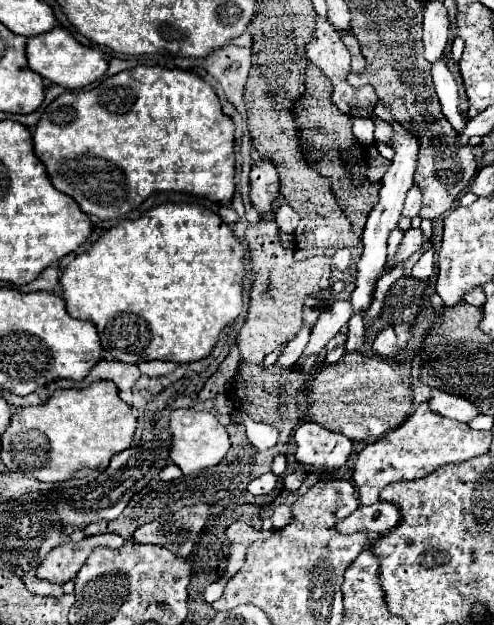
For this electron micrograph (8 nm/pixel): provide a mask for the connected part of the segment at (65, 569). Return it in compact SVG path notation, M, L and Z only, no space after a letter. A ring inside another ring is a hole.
M98 534L98 536L86 536L80 542L58 544L58 548L54 548L38 566L36 578L64 584L78 574L78 570L84 566L86 558L96 546L120 548L122 544L124 540L118 534Z

